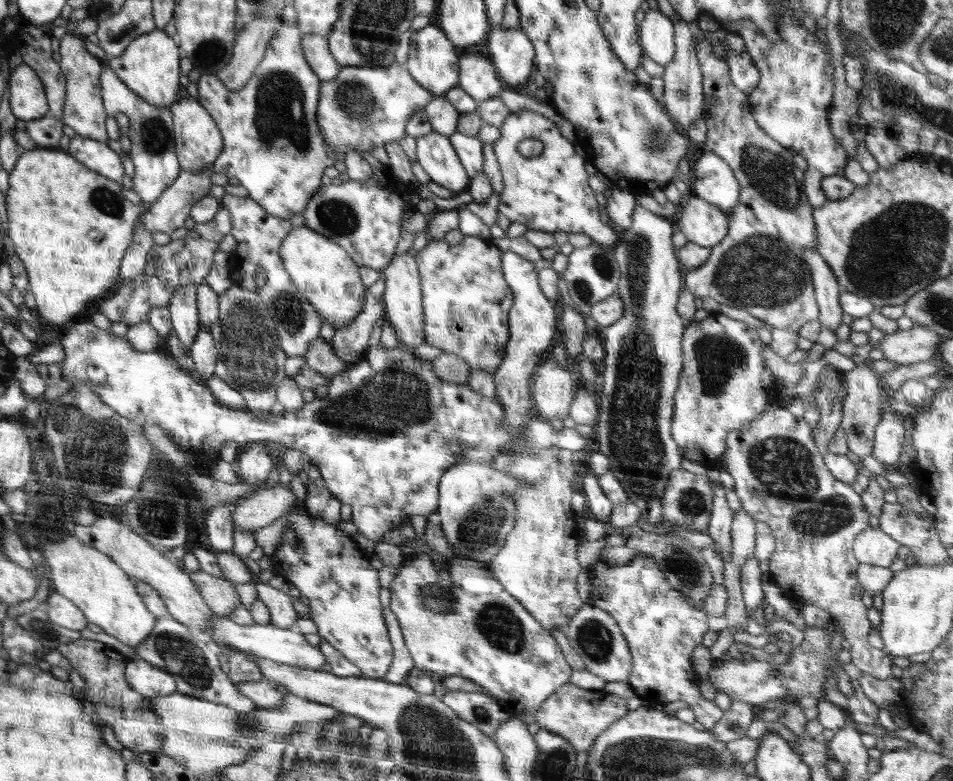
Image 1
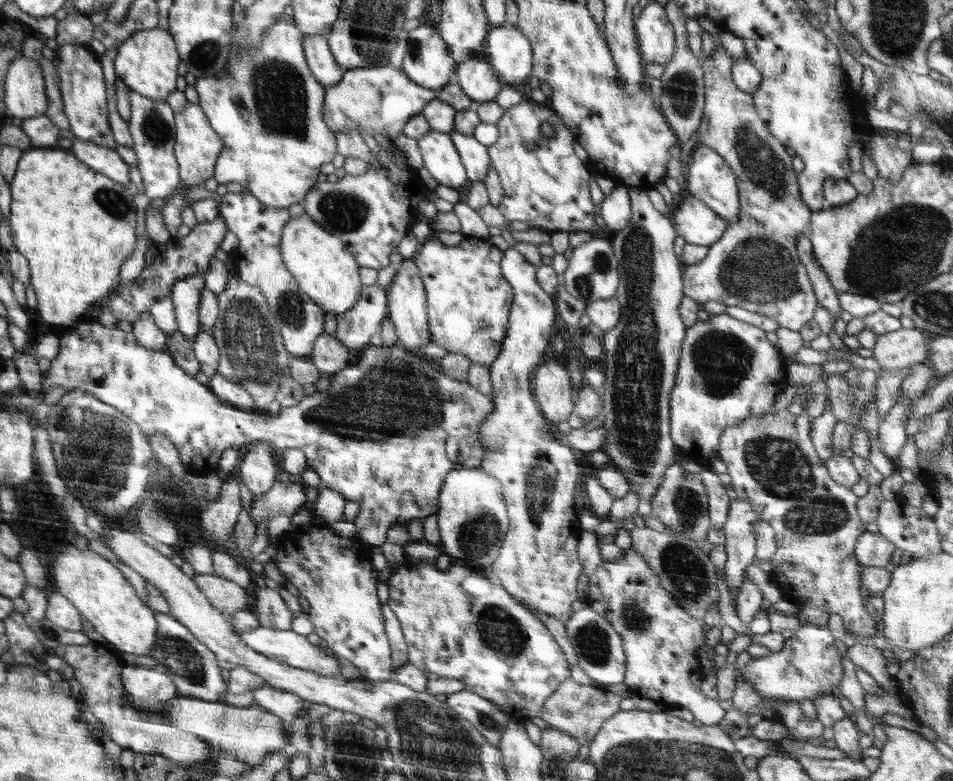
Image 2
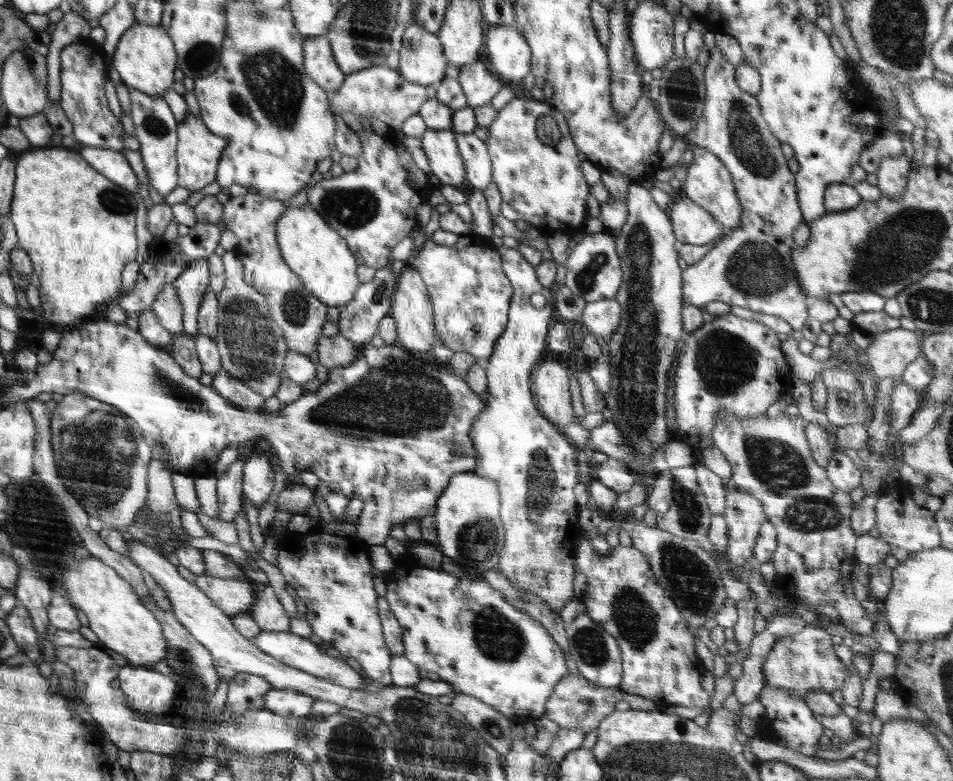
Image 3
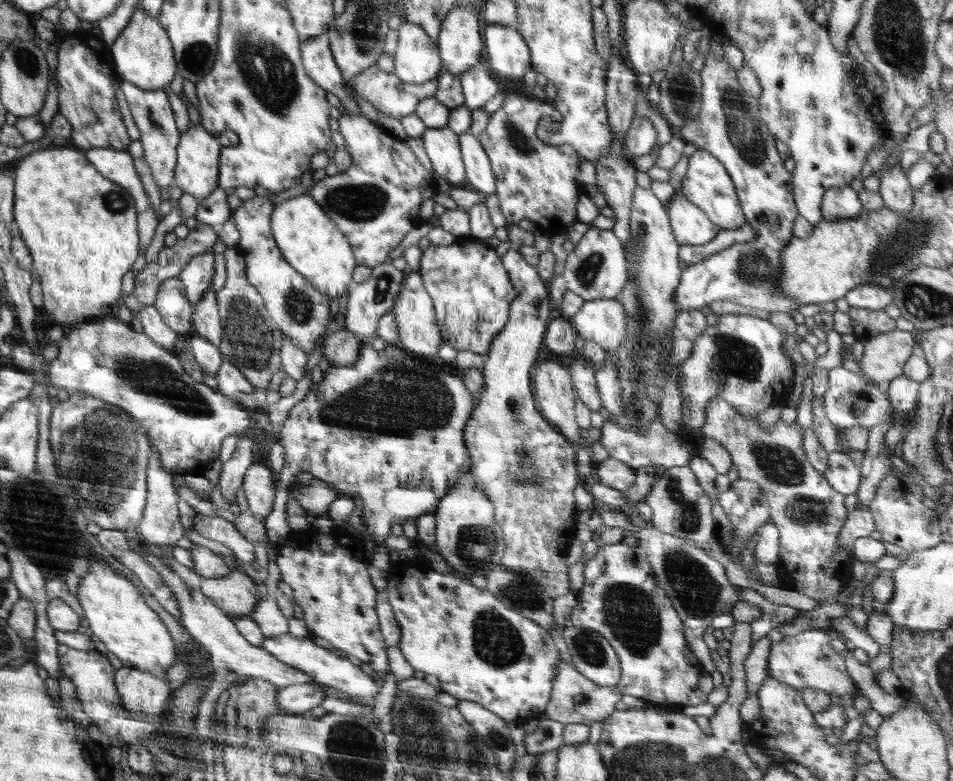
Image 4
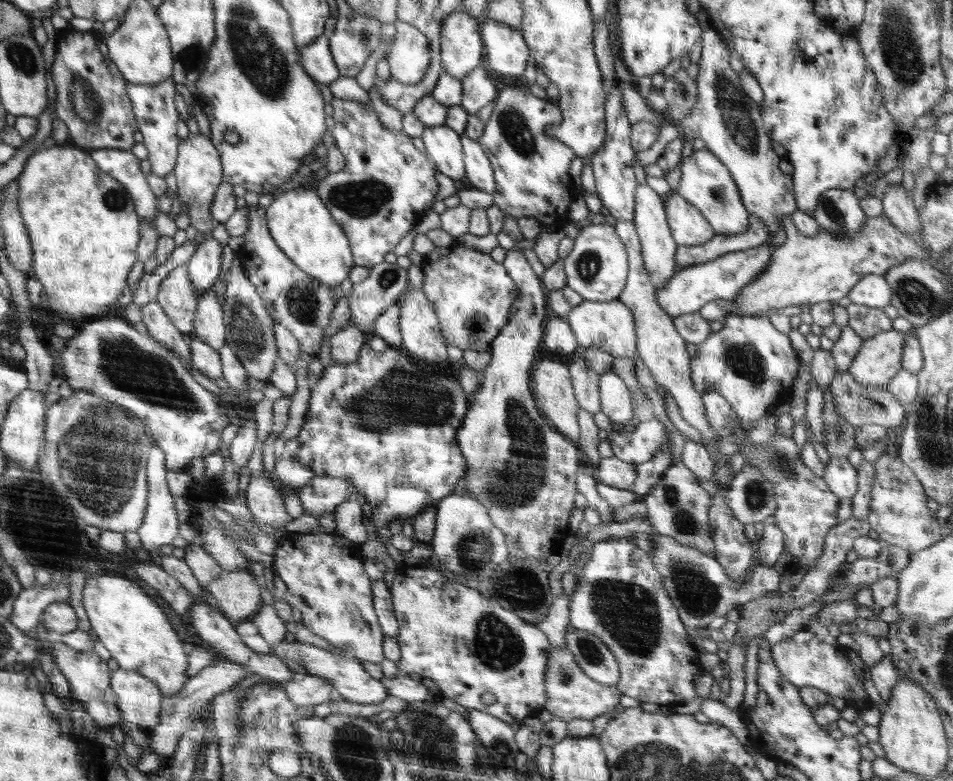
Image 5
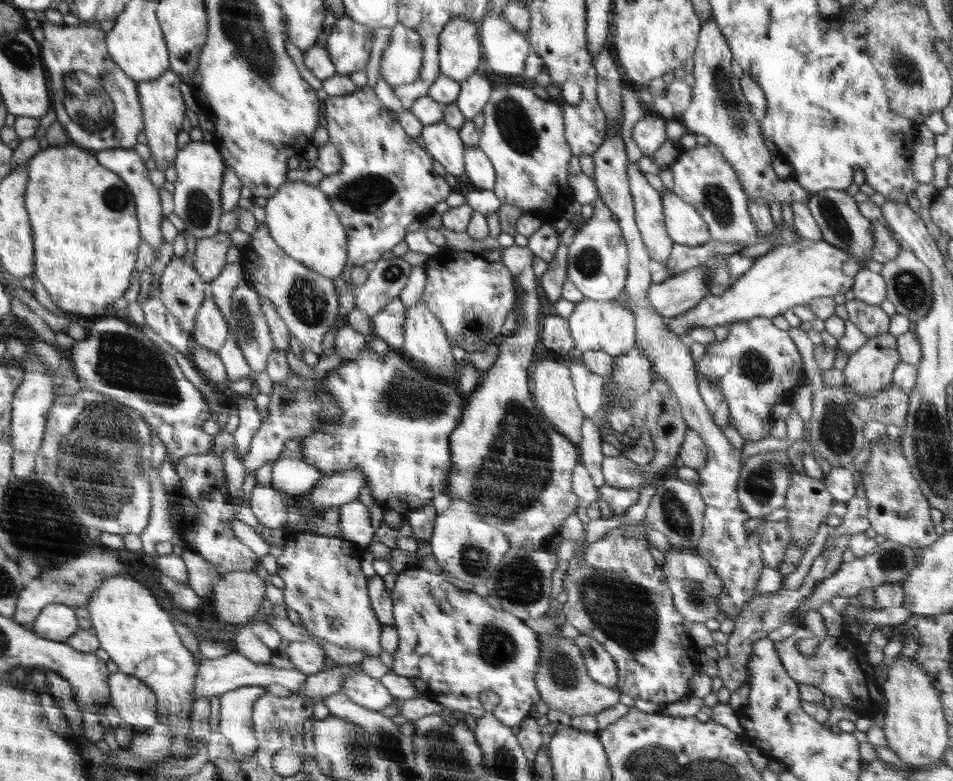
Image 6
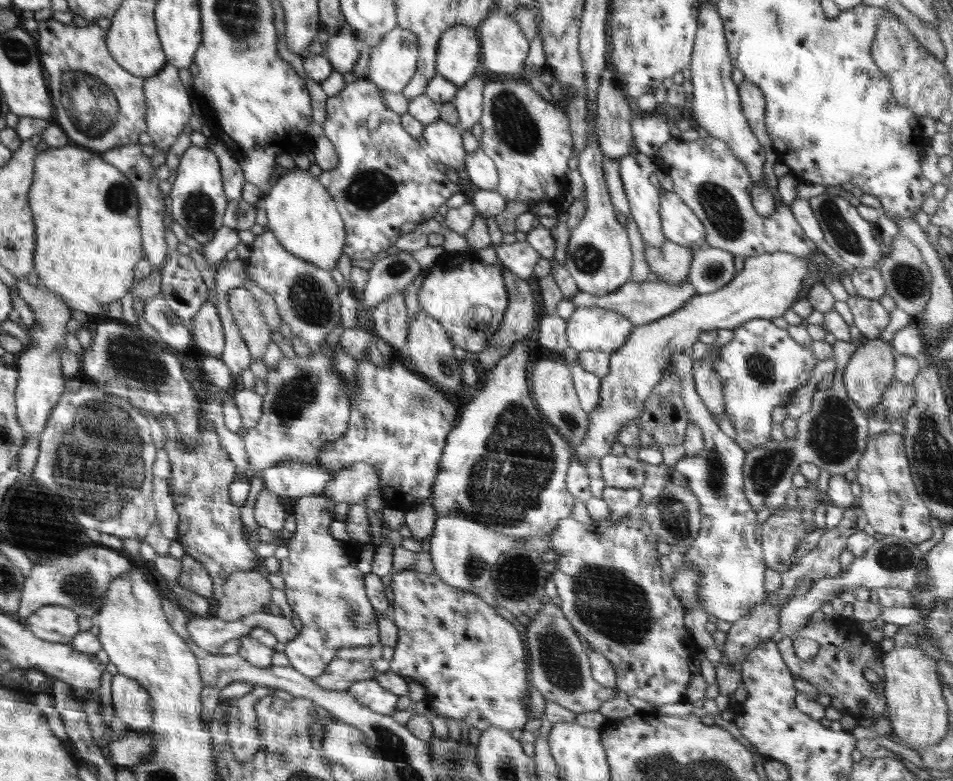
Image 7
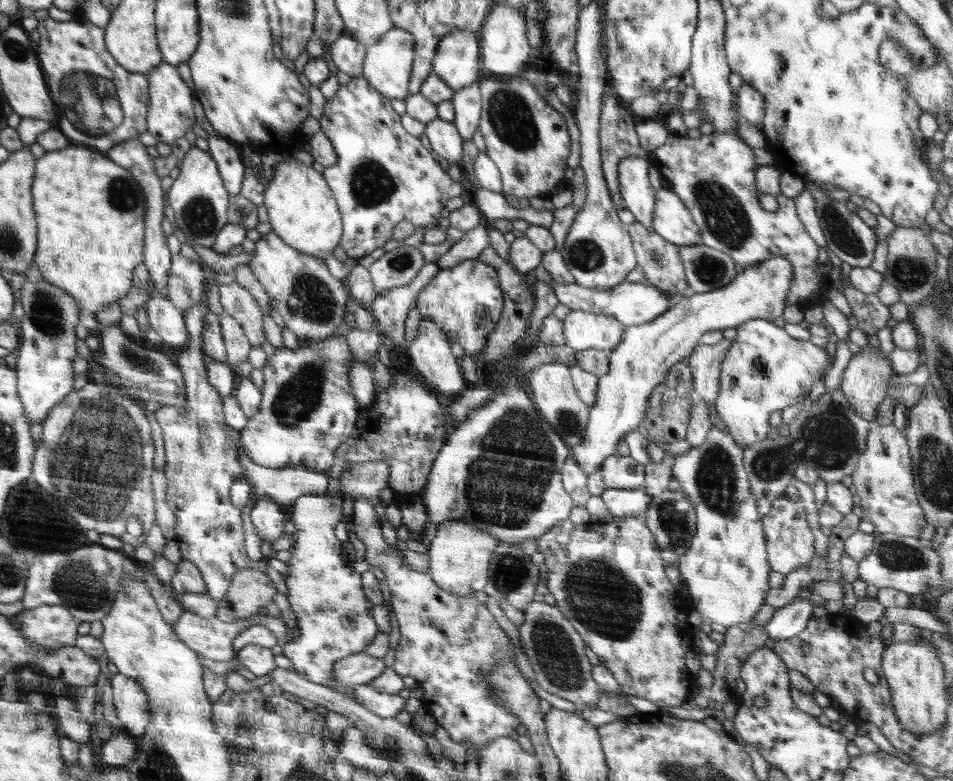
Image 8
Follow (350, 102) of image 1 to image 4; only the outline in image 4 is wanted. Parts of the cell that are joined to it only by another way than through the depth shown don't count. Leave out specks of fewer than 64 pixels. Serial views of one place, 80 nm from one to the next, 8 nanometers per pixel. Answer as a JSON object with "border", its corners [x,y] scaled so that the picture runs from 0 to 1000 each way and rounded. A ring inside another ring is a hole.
{"border":[[[392,82],[376,97],[363,104],[363,113],[367,114],[373,124],[384,127],[396,142],[399,141],[403,146],[421,152],[434,145],[442,128],[454,124],[459,117],[459,108],[458,99],[441,108],[424,106],[413,93],[405,93]]]}

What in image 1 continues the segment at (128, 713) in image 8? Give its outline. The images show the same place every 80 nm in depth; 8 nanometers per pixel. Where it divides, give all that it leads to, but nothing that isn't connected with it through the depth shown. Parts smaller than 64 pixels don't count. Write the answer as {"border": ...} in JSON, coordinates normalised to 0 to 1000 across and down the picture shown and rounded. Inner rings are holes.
{"border":[[[147,843],[135,845],[131,869],[139,883],[157,896],[179,890],[187,883],[186,868],[182,862]]]}

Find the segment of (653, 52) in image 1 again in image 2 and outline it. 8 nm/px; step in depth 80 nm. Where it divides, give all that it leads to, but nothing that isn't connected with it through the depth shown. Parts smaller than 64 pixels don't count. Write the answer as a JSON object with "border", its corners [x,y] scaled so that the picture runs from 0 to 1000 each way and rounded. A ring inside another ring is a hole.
{"border":[[[675,3],[674,18],[665,28],[665,33],[676,83],[698,83],[707,72],[707,35],[690,3]]]}

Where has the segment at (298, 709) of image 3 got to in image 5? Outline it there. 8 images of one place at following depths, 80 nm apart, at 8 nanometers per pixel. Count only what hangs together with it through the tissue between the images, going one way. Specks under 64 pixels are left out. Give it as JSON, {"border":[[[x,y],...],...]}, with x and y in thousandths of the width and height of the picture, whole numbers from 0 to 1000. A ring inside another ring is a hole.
{"border":[[[321,862],[311,871],[302,872],[296,877],[302,894],[311,904],[332,904],[338,899],[346,898],[346,889],[350,880],[343,871]]]}

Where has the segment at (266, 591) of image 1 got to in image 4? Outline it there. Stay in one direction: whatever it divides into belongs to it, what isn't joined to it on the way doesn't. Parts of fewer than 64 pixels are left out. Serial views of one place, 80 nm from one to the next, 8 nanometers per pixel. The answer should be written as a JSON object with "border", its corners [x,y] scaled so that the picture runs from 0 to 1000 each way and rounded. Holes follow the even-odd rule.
{"border":[[[283,735],[283,740],[279,743],[281,762],[273,768],[272,776],[269,777],[268,786],[263,789],[269,795],[269,800],[275,807],[278,817],[282,814],[296,814],[303,810],[302,791],[296,787],[296,782],[292,780],[292,772],[289,767],[290,748],[292,748],[292,735]]]}

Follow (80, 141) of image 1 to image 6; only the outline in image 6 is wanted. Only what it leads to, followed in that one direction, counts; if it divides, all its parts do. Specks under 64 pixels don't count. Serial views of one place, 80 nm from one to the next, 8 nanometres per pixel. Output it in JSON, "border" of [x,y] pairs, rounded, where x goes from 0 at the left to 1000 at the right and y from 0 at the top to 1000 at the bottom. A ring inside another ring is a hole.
{"border":[[[124,190],[100,195],[105,210],[109,210],[112,216],[126,224],[137,241],[142,251],[142,261],[146,271],[147,297],[150,298],[150,306],[156,312],[161,320],[166,320],[171,314],[171,303],[168,297],[168,287],[170,287],[170,265],[168,264],[167,243],[157,230],[156,218],[153,215],[152,206],[145,198],[141,191]]]}

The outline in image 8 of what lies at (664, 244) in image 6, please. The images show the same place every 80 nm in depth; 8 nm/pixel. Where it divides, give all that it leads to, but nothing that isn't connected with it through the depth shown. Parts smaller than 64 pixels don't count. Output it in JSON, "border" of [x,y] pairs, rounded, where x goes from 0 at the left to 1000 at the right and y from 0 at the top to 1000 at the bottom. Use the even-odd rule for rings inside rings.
{"border":[[[655,201],[647,213],[650,248],[656,259],[656,266],[682,297],[685,296],[683,282],[689,247],[680,230],[680,215],[684,210],[682,201]]]}

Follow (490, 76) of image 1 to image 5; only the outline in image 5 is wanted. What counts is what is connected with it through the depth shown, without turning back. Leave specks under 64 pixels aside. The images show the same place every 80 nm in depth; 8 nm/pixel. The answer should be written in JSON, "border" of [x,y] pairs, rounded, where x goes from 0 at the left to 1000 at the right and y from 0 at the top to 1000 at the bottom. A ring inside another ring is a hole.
{"border":[[[509,81],[502,83],[492,92],[484,104],[486,110],[483,136],[491,146],[499,146],[502,141],[517,131],[520,125],[520,110],[510,92]]]}

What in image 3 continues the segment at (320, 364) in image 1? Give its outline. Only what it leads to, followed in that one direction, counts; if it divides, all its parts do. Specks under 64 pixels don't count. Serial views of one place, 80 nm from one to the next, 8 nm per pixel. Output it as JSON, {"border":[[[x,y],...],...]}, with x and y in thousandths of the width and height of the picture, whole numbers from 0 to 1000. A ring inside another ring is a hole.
{"border":[[[354,426],[346,431],[336,431],[333,439],[332,449],[334,451],[335,466],[338,466],[344,474],[361,470],[373,461],[374,443],[361,429]]]}

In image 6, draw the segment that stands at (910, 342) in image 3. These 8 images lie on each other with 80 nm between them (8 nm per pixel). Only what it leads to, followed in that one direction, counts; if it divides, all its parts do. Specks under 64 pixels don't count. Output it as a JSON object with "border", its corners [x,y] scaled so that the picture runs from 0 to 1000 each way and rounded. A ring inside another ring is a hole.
{"border":[[[930,425],[923,430],[915,431],[901,448],[898,448],[890,458],[886,471],[888,493],[902,508],[915,508],[921,501],[925,501],[936,492],[936,484],[940,469],[945,464],[942,455],[942,433]]]}

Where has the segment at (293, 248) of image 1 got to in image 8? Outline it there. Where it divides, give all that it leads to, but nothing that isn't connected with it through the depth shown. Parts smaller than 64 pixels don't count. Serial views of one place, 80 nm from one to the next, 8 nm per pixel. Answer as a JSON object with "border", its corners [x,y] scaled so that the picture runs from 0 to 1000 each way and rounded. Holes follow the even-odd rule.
{"border":[[[308,197],[289,213],[276,248],[282,279],[280,284],[302,315],[341,335],[341,330],[355,315],[360,298],[358,274],[347,241],[339,222],[317,209]]]}

